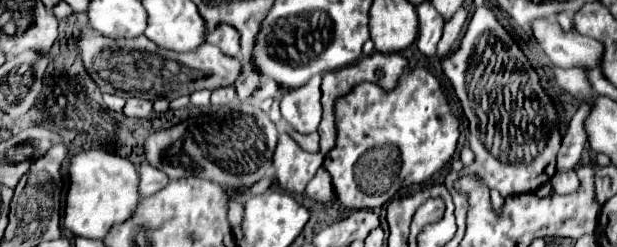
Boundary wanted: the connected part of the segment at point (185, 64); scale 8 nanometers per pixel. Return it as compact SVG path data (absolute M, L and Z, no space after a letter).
M85 27L77 35L75 45L79 49L85 71L99 85L99 89L111 95L119 95L123 99L145 97L149 101L155 101L163 97L173 101L175 97L191 95L197 89L213 91L223 85L233 85L241 69L239 59L223 55L217 47L209 43L201 43L193 51L175 53L157 47L145 35L131 39L111 39Z

